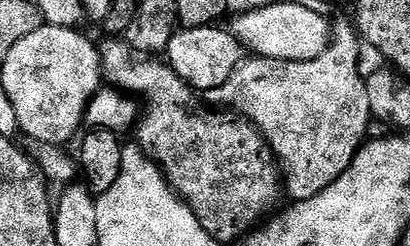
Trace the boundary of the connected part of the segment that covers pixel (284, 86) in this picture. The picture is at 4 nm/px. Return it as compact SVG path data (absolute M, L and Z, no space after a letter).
M341 21L332 26L331 44L321 55L310 61L276 61L266 57L250 56L223 83L214 89L204 90L203 97L210 106L239 113L249 118L255 128L265 136L283 178L283 189L293 201L306 201L331 187L355 159L367 140L365 132L369 121L374 120L371 102L365 86L366 78L361 73L362 42L352 24Z

